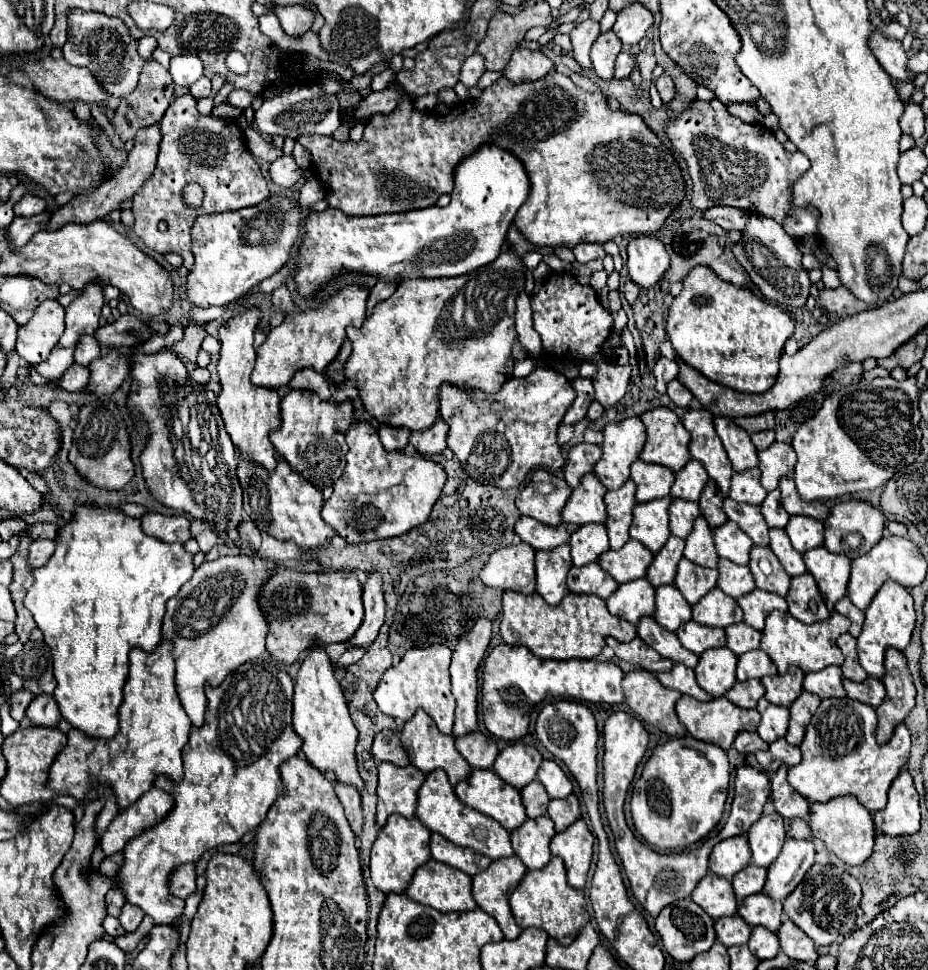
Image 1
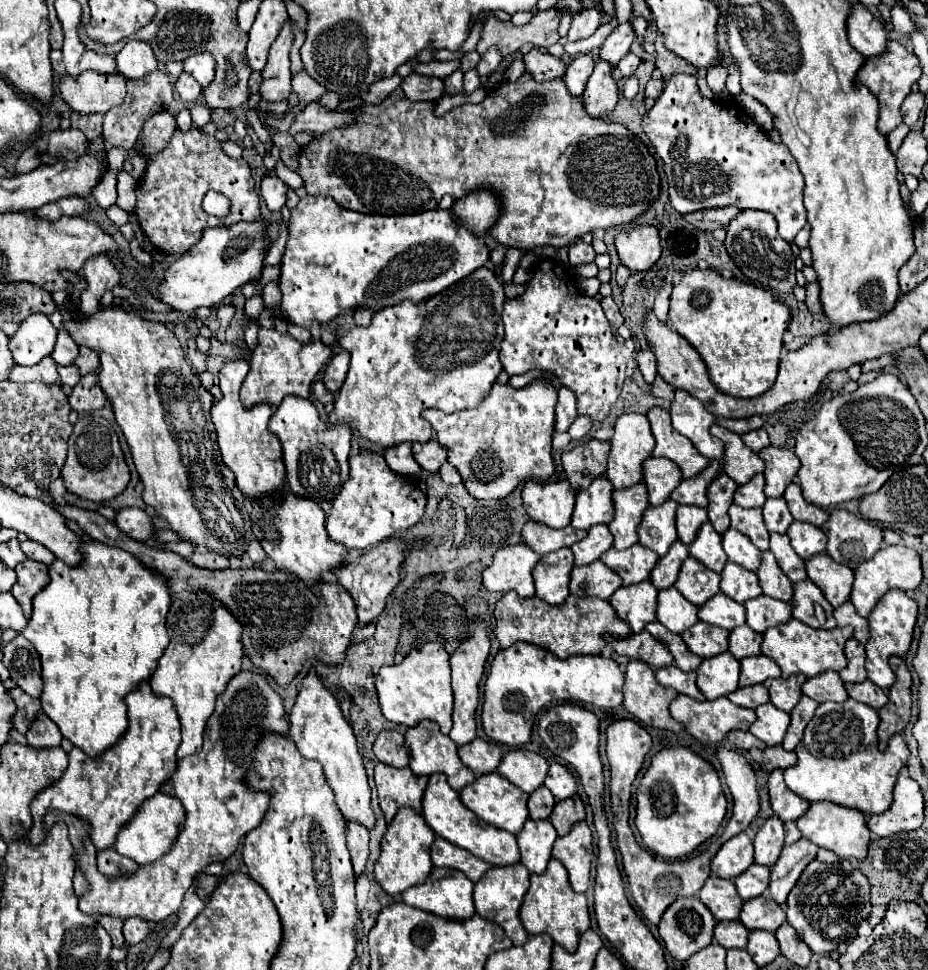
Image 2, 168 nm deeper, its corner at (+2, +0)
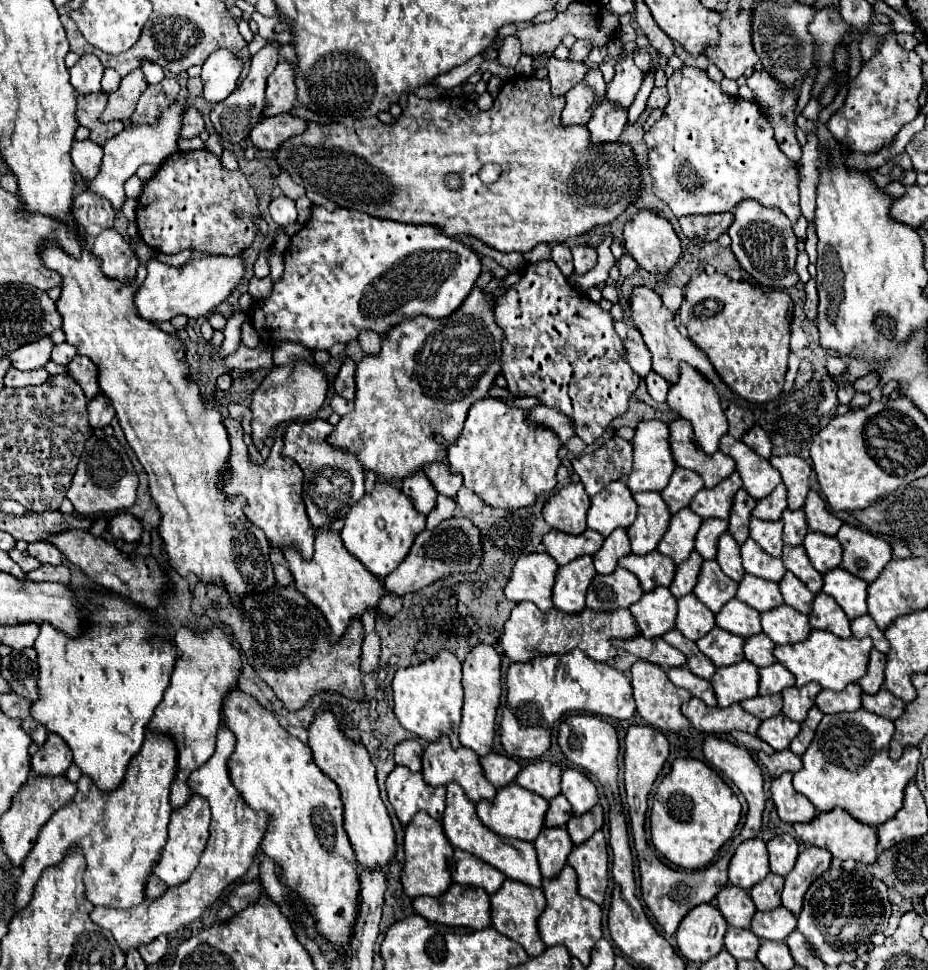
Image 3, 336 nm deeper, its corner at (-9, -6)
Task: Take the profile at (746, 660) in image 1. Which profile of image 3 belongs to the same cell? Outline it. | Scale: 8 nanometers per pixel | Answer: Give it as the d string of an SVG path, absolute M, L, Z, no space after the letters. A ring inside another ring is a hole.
M779 662L759 670L759 694L779 694L783 688L789 688L793 684L795 684L795 676L783 664L779 664Z

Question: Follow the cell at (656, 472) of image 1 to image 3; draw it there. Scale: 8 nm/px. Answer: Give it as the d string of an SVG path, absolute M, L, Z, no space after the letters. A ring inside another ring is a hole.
M677 466L675 472L671 474L669 484L661 490L661 496L669 508L671 514L679 512L681 508L689 506L691 498L695 496L695 492L699 492L703 488L703 480L699 474L695 474L693 470L681 468Z

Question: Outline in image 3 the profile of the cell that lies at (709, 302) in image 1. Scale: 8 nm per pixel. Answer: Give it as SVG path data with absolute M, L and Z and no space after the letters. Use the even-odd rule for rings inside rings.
M699 274L685 286L679 318L689 338L707 354L721 380L741 398L763 404L779 400L785 384L791 298L783 290L767 292L749 282L735 282L725 274Z

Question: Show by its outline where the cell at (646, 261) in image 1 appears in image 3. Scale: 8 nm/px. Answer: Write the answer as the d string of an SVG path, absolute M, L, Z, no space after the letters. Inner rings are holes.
M643 210L643 212L635 214L633 220L625 224L623 236L625 236L625 250L633 256L633 260L639 264L639 268L643 268L647 272L669 272L681 256L681 242L677 238L673 226L651 210Z

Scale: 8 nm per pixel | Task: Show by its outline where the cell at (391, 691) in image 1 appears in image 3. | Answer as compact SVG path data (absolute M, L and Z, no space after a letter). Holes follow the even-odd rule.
M441 650L435 658L417 666L401 668L395 672L393 686L393 712L399 724L427 742L435 742L441 734L447 734L451 744L459 748L459 722L463 706L462 664L455 654Z

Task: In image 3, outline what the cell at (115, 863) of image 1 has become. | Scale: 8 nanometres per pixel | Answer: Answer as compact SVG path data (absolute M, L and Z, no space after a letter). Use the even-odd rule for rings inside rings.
M149 876L147 886L145 886L145 896L147 896L147 898L161 896L161 894L163 894L163 890L167 890L167 886L165 886L157 876Z

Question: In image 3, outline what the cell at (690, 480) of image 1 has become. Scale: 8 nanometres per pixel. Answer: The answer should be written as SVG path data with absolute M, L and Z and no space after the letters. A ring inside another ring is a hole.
M733 472L715 488L701 488L691 500L691 510L701 518L727 518L731 510L731 496L741 488L739 474Z

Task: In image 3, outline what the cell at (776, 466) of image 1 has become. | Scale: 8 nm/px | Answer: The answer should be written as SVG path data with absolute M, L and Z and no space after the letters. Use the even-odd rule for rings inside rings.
M771 456L769 460L773 468L781 472L783 484L787 486L787 504L791 510L799 510L805 504L805 496L809 492L809 474L811 466L801 456Z

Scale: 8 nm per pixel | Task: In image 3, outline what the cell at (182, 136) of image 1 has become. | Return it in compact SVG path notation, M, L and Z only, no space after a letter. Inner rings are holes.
M205 148L169 156L155 176L145 182L137 206L141 240L163 254L179 254L183 250L195 254L239 254L255 240L257 216L259 200L245 174L223 168L219 156Z

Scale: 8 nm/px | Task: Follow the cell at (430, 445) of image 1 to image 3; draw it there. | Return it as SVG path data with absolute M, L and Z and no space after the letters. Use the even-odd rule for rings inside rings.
M445 462L425 464L423 472L427 474L427 478L435 486L435 490L449 496L449 498L453 498L457 494L457 490L461 488L461 484L463 484L463 478L459 474L453 474Z

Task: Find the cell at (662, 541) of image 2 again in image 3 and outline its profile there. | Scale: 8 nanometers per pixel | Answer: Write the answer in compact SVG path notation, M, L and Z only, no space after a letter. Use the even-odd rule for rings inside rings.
M689 508L679 510L671 516L667 532L661 538L657 550L661 554L667 554L675 564L681 564L683 560L687 560L687 554L691 554L695 546L695 534L699 530L699 524L701 518L695 516L695 512L691 512Z

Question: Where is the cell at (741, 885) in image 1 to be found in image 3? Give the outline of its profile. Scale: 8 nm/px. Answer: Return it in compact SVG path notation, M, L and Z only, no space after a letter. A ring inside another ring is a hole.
M769 872L765 876L765 880L757 882L751 888L751 898L757 906L757 910L769 910L769 908L777 908L781 904L781 890L783 890L783 876L777 876L773 872Z

